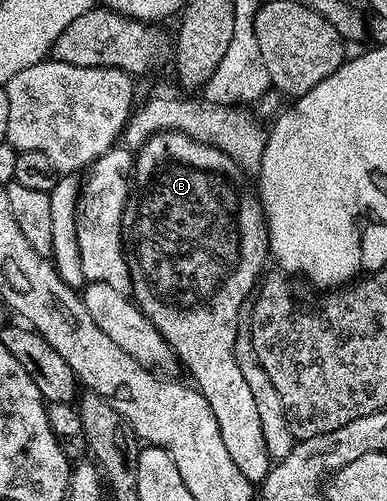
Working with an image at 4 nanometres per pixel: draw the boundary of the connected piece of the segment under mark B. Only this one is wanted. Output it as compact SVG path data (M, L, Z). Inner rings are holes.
M180 131L154 132L145 138L145 142L141 144L135 153L129 201L125 205L125 210L121 212L121 236L129 252L127 260L129 263L132 300L137 308L141 310L143 316L161 332L163 339L167 339L167 343L173 348L174 358L180 364L182 361L189 368L190 375L194 377L192 380L195 382L195 387L204 395L207 403L211 403L211 411L215 411L215 419L219 423L223 443L226 445L231 459L235 459L235 467L239 467L239 471L243 471L243 475L247 475L249 481L259 483L270 471L271 458L267 451L267 443L263 440L263 423L259 423L259 411L255 408L255 395L251 395L251 387L247 387L247 379L243 379L243 375L239 371L239 363L233 354L239 332L237 320L241 317L241 308L245 305L245 296L249 292L250 296L258 288L259 278L266 268L266 266L264 267L265 260L268 262L271 257L265 212L261 206L261 198L255 192L250 178L246 176L241 166L233 158L215 147L205 145L202 141L195 141L192 137Z

